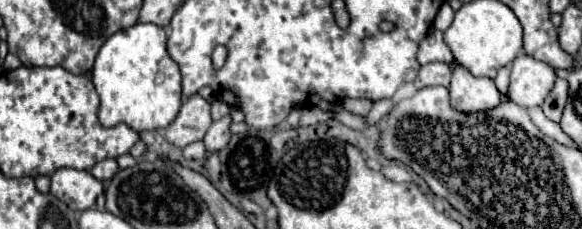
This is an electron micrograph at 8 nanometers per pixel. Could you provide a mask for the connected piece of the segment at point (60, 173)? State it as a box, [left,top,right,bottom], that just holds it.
[51,169,103,211]

